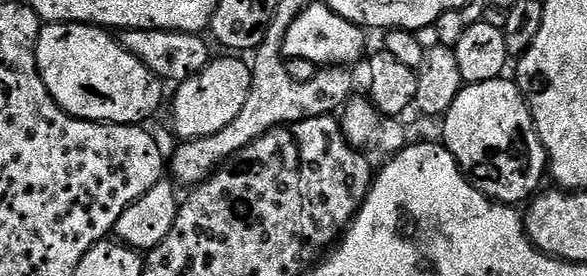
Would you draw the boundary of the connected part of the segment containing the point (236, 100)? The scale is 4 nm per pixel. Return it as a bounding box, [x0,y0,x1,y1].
[171,57,251,140]

